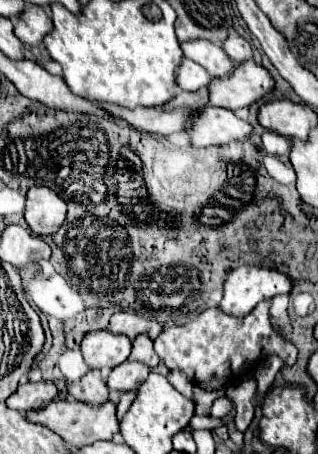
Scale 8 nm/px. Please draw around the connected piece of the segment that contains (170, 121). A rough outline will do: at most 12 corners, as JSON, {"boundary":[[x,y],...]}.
{"boundary":[[207,89],[177,91],[157,107],[97,105],[131,127],[157,135],[185,131],[193,105],[207,103]]}

